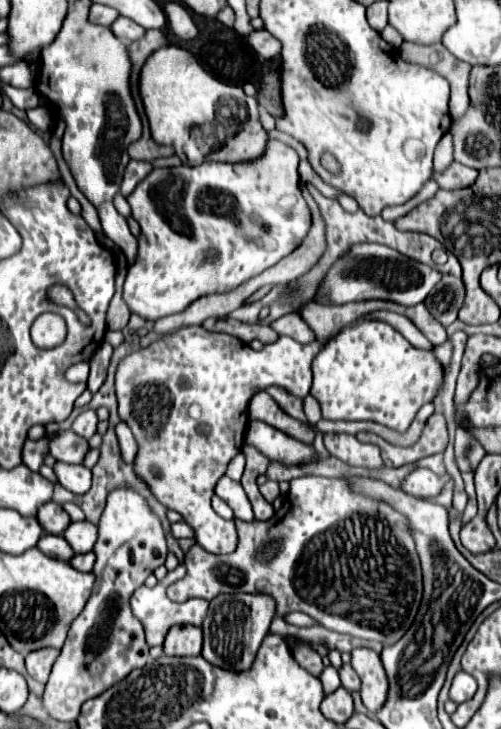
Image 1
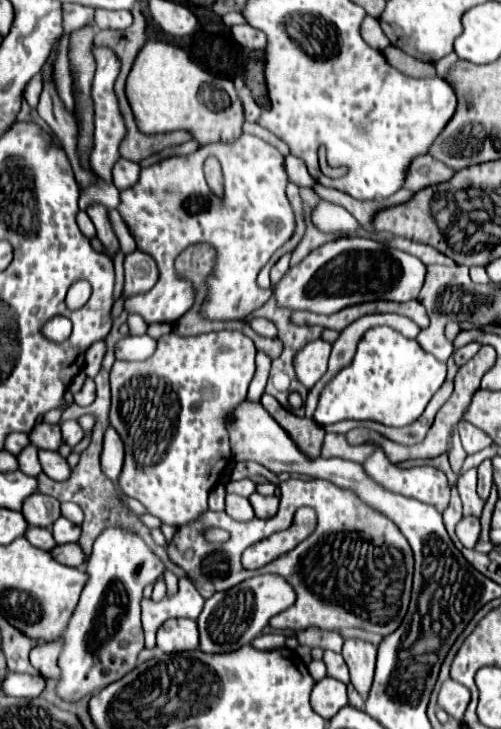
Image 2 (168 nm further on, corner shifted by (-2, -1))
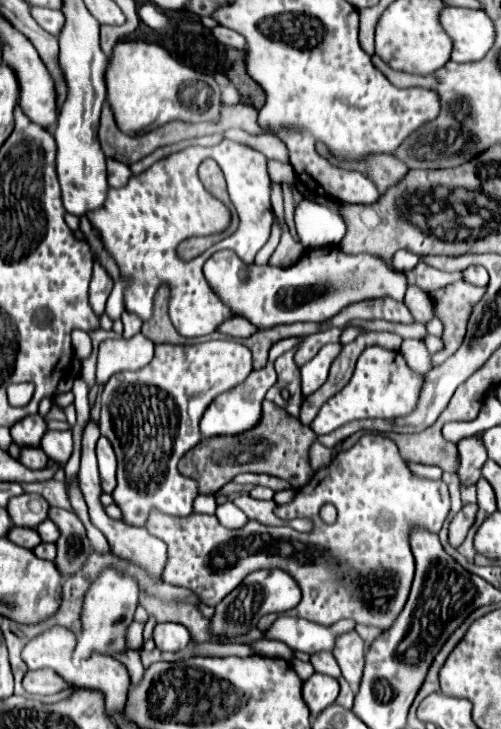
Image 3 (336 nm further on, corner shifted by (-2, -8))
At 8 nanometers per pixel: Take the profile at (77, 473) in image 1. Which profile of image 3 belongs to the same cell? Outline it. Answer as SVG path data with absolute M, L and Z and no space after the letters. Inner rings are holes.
M22 446L20 448L20 458L18 458L26 468L32 468L32 470L38 470L38 468L46 468L46 462L48 462L48 456L44 454L42 448L38 446Z

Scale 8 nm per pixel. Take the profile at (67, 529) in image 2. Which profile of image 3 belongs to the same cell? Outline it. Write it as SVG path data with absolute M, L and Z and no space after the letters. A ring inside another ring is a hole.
M46 518L46 520L44 520L44 524L40 524L36 530L40 532L42 542L56 542L56 540L58 540L58 536L60 536L60 532L58 532L56 524L54 524L52 520L48 520L48 518Z

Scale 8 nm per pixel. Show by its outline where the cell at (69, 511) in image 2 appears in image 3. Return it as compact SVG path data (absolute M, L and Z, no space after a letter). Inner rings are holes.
M50 508L48 518L58 526L60 538L56 540L56 570L68 578L82 570L88 554L92 552L86 528L72 510Z

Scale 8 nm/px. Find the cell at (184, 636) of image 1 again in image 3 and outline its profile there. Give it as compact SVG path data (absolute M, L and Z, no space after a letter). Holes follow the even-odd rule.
M162 622L154 626L154 642L156 642L156 648L164 652L178 652L188 646L190 632L182 624Z

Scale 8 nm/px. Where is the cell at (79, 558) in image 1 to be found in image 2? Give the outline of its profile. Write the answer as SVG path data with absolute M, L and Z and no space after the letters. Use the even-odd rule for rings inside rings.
M78 543L76 545L58 545L56 549L52 549L52 557L56 557L56 561L60 561L62 565L68 565L68 567L82 569L86 565L86 555Z

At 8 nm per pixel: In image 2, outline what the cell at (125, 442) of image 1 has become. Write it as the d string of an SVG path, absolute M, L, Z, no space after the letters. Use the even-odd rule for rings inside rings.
M112 427L106 429L104 455L100 461L104 465L104 473L108 473L108 477L112 477L112 481L118 481L118 477L122 473L122 465L124 465L124 443L122 443L120 435L116 433L116 429L112 429Z

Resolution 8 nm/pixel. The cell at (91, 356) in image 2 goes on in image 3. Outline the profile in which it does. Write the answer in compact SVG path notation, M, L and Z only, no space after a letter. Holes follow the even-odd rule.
M74 330L72 332L72 348L76 352L76 356L80 360L88 358L92 352L92 344L90 344L90 336L84 330Z

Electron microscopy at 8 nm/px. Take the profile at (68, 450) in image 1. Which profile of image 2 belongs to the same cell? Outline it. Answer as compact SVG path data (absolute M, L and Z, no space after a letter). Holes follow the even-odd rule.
M44 423L34 427L34 431L30 433L30 441L38 449L50 449L50 451L58 451L60 445L64 443L62 433L60 433L60 425L44 425Z

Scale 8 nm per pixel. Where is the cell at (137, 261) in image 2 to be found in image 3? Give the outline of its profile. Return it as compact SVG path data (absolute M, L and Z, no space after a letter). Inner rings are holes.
M118 280L108 296L106 302L106 314L110 320L118 320L120 314L124 312L124 280Z

